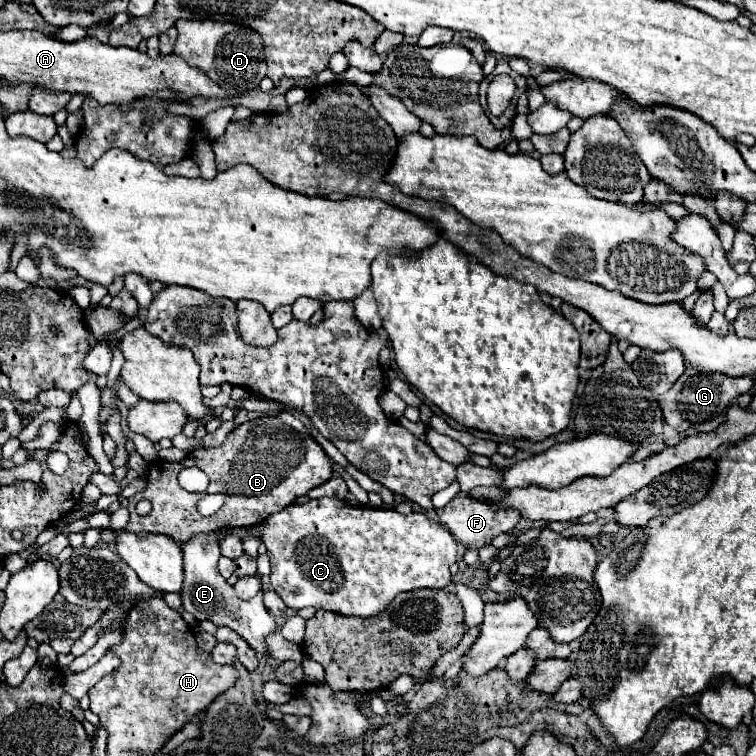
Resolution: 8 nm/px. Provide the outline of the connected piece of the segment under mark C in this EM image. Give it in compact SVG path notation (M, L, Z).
M336 497L312 499L306 505L290 505L262 523L262 541L272 563L270 583L286 607L314 607L340 615L378 615L390 599L402 591L444 589L452 583L450 565L456 563L456 541L446 527L424 513L400 515L396 509L352 507Z

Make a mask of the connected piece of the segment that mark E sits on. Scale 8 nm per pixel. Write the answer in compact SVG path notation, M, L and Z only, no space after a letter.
M214 533L206 535L196 535L182 547L184 553L184 589L182 589L182 607L196 617L196 621L212 621L216 625L226 625L240 633L242 639L248 641L248 645L258 651L268 655L266 645L264 645L264 635L272 633L276 627L274 617L266 611L262 597L254 597L250 601L238 599L234 595L234 587L222 579L218 573L218 559L220 559L220 547L218 541L214 539Z

